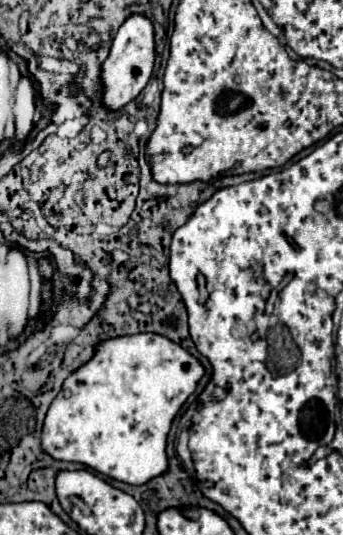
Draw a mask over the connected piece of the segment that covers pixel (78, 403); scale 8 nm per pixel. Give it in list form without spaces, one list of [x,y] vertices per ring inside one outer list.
[[[133,334],[101,342],[95,348],[95,356],[65,380],[53,408],[49,408],[43,426],[45,430],[41,434],[43,450],[55,460],[85,464],[99,474],[131,486],[147,484],[167,472],[169,462],[165,444],[171,422],[195,392],[203,374],[205,368],[193,354],[161,334]]]

